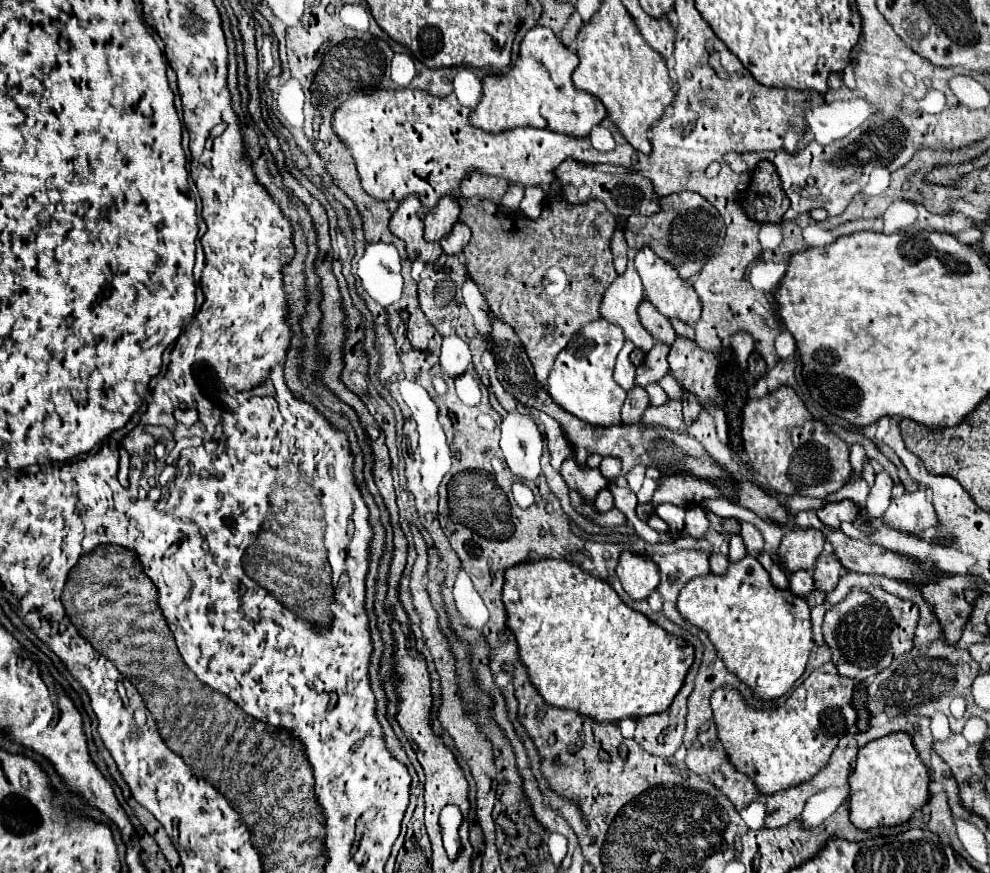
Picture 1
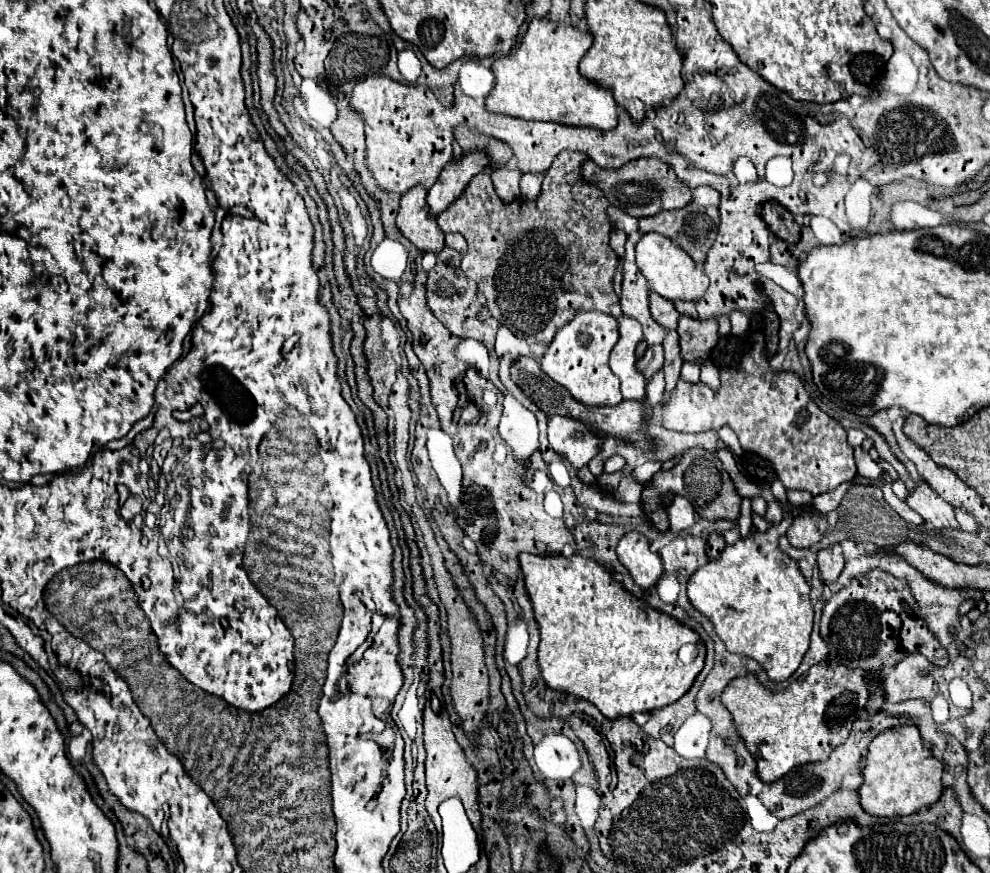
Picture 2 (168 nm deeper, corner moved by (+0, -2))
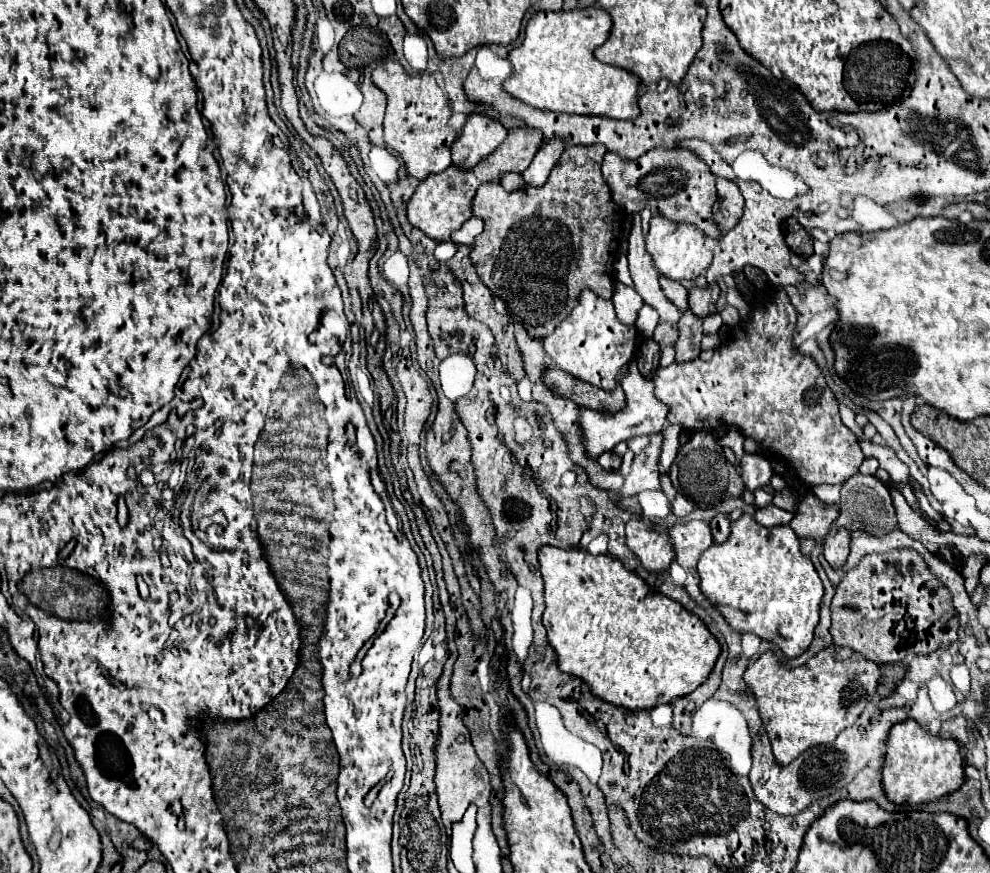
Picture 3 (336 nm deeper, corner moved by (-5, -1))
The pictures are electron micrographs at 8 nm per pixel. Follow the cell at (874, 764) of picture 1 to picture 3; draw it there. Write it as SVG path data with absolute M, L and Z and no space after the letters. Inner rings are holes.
M905 720L889 730L887 752L881 770L881 788L887 800L899 806L909 804L913 808L935 802L947 794L953 794L953 790L959 790L961 782L965 782L961 762L963 758L955 740L933 736L915 720Z

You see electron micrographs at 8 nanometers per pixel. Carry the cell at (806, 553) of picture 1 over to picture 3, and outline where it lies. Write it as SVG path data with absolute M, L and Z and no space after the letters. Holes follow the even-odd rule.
M807 496L799 504L789 526L795 530L797 538L817 540L817 538L825 538L829 534L831 524L837 520L837 516L839 516L837 506L829 506L829 504L819 502L813 496Z

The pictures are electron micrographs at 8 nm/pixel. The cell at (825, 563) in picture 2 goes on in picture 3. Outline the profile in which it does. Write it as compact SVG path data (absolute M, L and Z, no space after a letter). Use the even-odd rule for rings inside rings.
M833 528L827 536L825 536L825 560L833 566L833 568L841 568L849 556L849 532L847 530L837 530Z

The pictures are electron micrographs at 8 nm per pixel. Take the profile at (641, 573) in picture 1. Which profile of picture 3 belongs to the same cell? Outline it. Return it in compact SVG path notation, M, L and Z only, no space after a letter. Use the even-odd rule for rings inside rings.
M631 518L627 522L627 540L629 550L639 558L641 566L649 574L661 574L669 568L673 554L673 544L665 532L659 532L655 524L649 524L641 518Z

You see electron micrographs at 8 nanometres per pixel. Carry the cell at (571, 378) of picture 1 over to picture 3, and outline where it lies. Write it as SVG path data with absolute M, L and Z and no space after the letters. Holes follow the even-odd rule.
M583 290L573 312L557 326L553 334L543 340L551 366L561 368L577 380L593 384L601 390L613 390L617 386L617 374L631 360L637 342L637 330L621 326L621 322L617 322L613 304L597 298L591 290Z

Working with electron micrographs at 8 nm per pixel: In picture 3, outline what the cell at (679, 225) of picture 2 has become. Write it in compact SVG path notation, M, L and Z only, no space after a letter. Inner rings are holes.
M715 178L717 184L717 202L713 204L713 220L723 234L727 234L741 218L743 214L743 196L737 188L737 184L725 180L725 178Z

